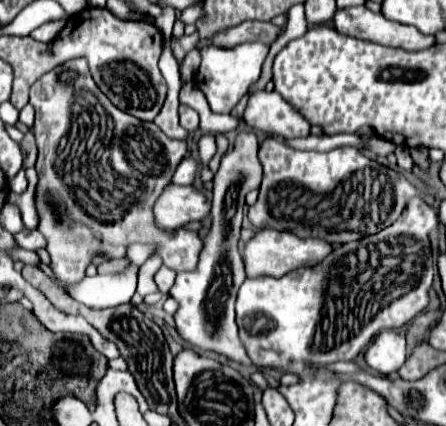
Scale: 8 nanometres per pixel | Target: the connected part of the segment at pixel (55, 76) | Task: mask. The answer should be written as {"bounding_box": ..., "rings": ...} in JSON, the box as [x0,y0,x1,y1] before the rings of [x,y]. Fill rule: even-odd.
{"bounding_box":[29,58,203,292],"rings":[[[81,58],[69,60],[53,68],[45,76],[41,76],[31,86],[29,102],[35,108],[33,132],[39,148],[39,156],[37,156],[39,182],[35,190],[35,206],[39,214],[37,230],[45,236],[45,242],[47,242],[45,248],[51,256],[51,270],[53,270],[55,284],[67,292],[69,286],[85,278],[85,270],[95,256],[127,258],[127,248],[133,242],[155,244],[153,256],[161,256],[163,266],[175,272],[195,270],[199,262],[199,254],[203,250],[203,240],[199,238],[199,234],[183,226],[175,230],[165,230],[157,226],[155,214],[153,214],[153,206],[157,198],[171,184],[175,168],[187,154],[187,144],[183,140],[169,138],[155,122],[143,122],[119,110],[93,82],[89,74],[89,66]],[[83,116],[89,116],[89,122],[93,122],[91,118],[99,120],[95,132],[91,128],[87,128],[89,132],[85,132]]]}

